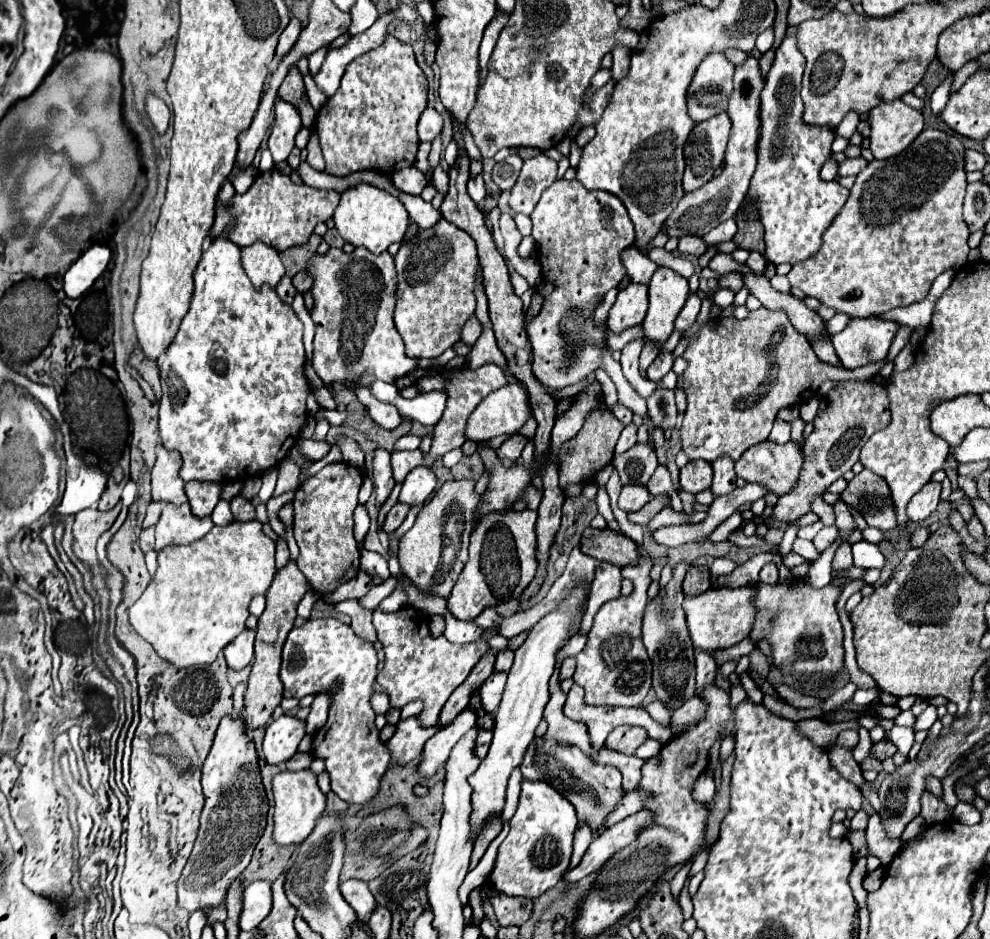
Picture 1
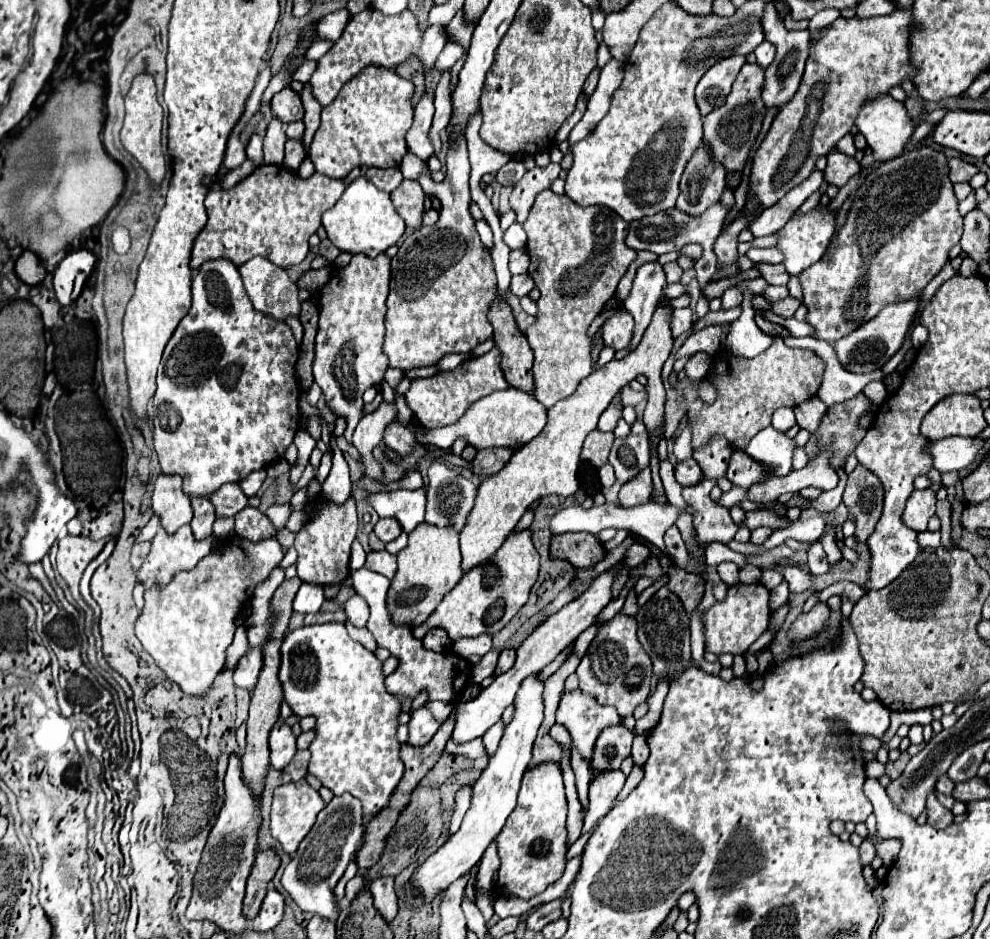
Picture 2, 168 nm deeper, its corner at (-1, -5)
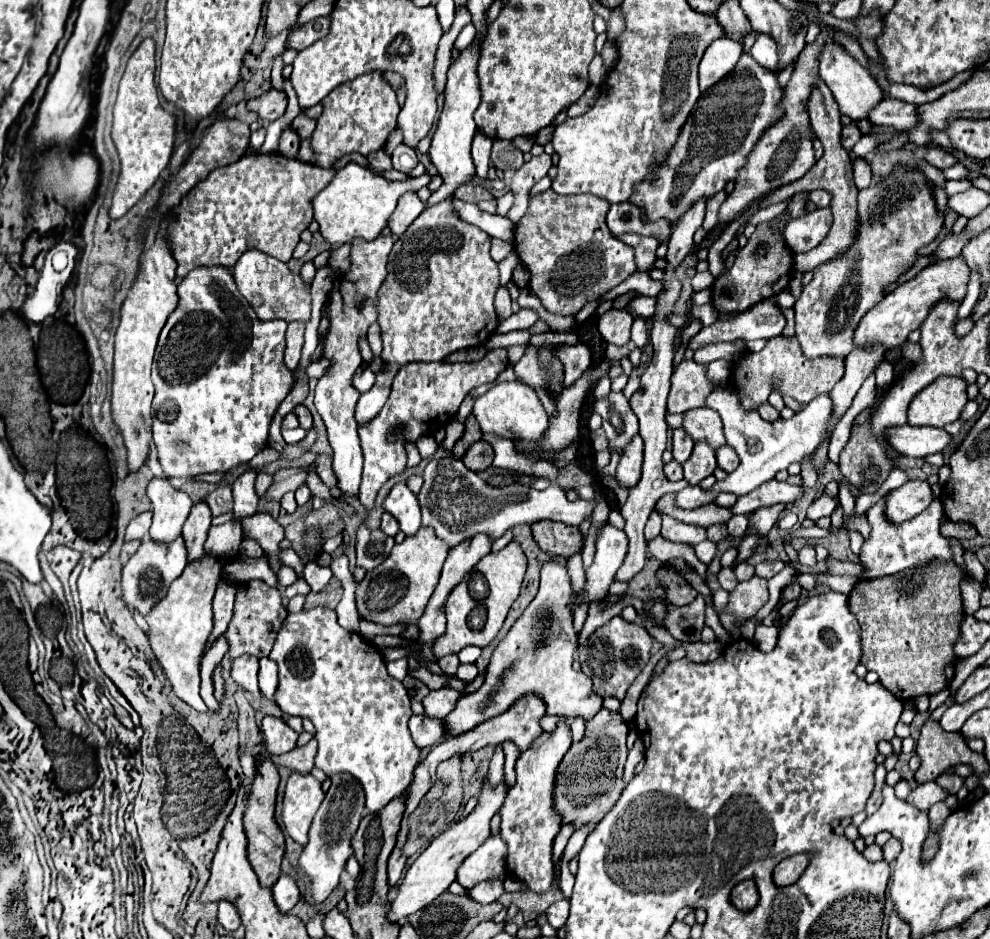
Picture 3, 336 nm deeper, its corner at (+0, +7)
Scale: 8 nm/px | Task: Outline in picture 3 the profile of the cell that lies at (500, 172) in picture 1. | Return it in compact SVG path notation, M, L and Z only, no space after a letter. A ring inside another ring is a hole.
M494 140L490 158L498 170L518 170L524 164L522 152L510 140Z

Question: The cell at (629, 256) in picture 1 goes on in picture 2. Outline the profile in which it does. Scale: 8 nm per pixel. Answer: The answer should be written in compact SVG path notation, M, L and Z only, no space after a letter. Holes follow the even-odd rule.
M647 262L637 270L637 276L633 280L633 288L631 288L629 296L623 300L623 306L635 318L635 332L629 342L631 350L637 348L637 344L641 342L643 332L651 322L655 304L661 298L665 286L667 286L665 272L659 262Z

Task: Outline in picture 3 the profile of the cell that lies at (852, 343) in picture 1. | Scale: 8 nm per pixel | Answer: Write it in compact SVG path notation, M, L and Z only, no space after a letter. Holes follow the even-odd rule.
M956 256L950 260L942 260L936 264L926 266L916 278L900 284L894 292L886 294L860 322L856 328L854 344L858 346L872 346L872 344L884 344L886 348L894 348L906 342L908 334L926 320L928 312L940 302L940 300L950 300L950 302L962 302L966 298L966 286L970 280L970 270L966 266L964 256Z

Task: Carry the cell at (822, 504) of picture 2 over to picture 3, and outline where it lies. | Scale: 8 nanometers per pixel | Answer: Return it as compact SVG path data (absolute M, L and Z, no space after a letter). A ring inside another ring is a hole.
M768 480L760 484L756 490L744 494L738 498L738 502L730 508L732 514L744 514L748 516L750 512L766 506L774 506L778 502L790 504L798 498L798 486L790 486L788 482L778 482L778 480Z

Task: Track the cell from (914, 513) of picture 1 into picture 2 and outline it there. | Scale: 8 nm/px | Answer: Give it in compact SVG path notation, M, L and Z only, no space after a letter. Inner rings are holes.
M931 488L915 490L909 496L907 506L903 510L903 522L917 532L927 530L929 518L935 514L935 502L937 502L937 498L935 498L935 492Z

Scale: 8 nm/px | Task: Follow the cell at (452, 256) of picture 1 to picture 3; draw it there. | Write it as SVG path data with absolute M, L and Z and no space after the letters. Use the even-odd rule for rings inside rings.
M448 200L424 208L410 228L394 242L388 260L388 276L378 290L378 322L382 328L382 362L384 368L376 374L374 386L364 392L356 404L356 420L368 422L386 404L390 384L400 366L410 362L442 362L452 352L482 346L496 332L498 316L494 310L494 294L498 290L498 264L490 256L490 236L478 228L468 228L452 216Z

